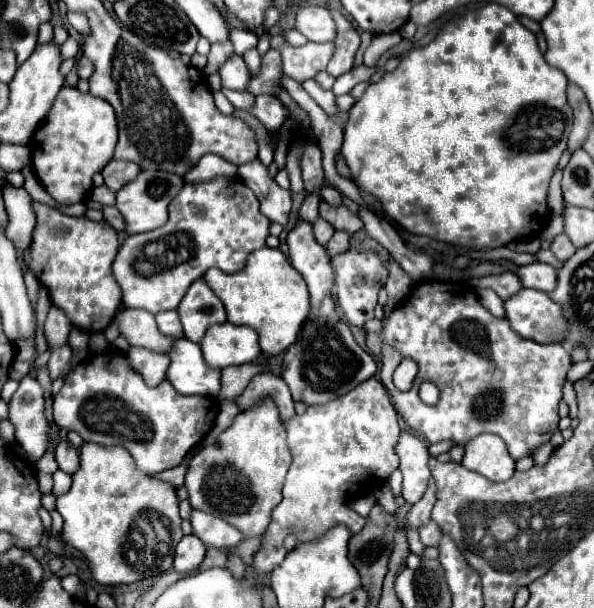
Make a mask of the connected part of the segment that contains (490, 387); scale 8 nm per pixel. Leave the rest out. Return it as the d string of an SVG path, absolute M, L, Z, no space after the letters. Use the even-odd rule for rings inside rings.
M429 280L429 282L419 282L419 284L415 284L415 288L413 288L413 292L409 294L409 298L407 298L403 304L399 304L399 306L391 312L389 320L385 322L383 340L385 340L383 360L381 360L381 380L383 380L383 386L389 390L393 402L395 402L395 408L399 410L399 414L403 416L403 420L405 420L419 436L423 436L429 444L439 442L439 440L455 440L457 444L465 444L465 442L469 442L471 438L475 438L475 436L479 436L479 434L483 434L483 432L491 432L491 434L497 434L497 436L501 436L501 438L505 440L505 444L507 444L507 448L509 448L509 454L517 460L517 458L521 458L521 456L529 456L531 450L537 448L539 444L551 440L553 432L557 430L557 424L559 424L557 406L559 406L559 402L561 402L561 398L563 398L561 388L563 388L565 376L567 376L567 372L569 372L569 368L571 368L571 356L569 356L569 352L567 352L561 344L545 344L545 346L543 346L543 344L537 344L537 342L533 342L533 340L527 340L527 338L523 338L523 336L517 336L517 332L513 332L513 328L509 326L509 322L507 322L505 318L495 318L489 310L485 310L485 308L479 304L475 290L469 288L467 284L463 286L463 284L457 284L457 282L437 282L437 280ZM405 356L413 358L413 360L419 364L419 372L417 372L417 378L415 378L411 390L401 392L401 390L395 388L391 376L393 376L393 370L399 366L399 360L405 358ZM425 380L433 382L433 384L441 390L439 402L437 402L435 406L423 404L421 398L419 398L419 394L417 394L419 384L425 382Z

